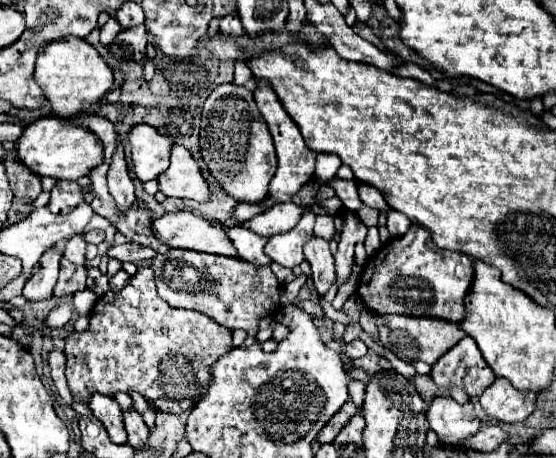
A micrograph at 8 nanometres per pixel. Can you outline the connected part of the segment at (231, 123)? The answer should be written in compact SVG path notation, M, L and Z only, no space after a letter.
M220 84L206 98L200 126L200 154L228 196L248 204L266 200L268 184L276 174L276 152L254 94L246 86Z

